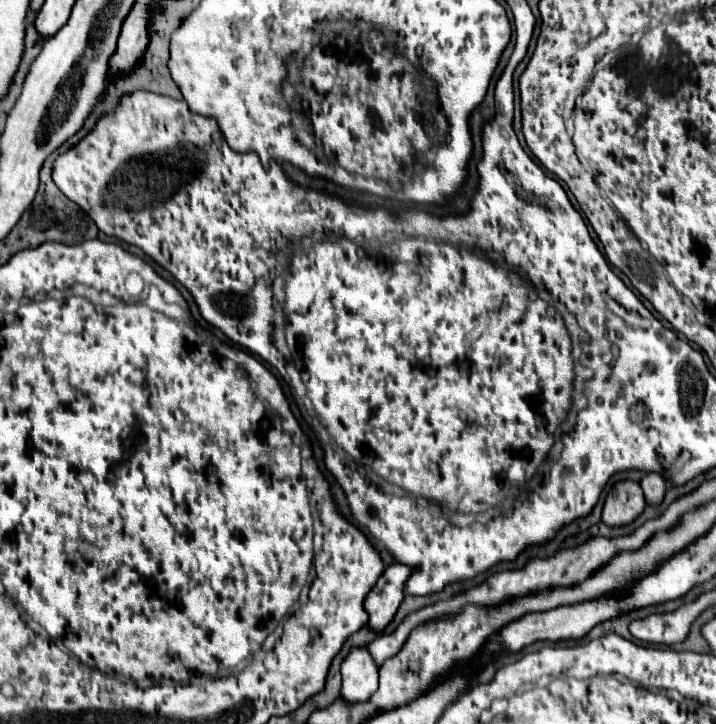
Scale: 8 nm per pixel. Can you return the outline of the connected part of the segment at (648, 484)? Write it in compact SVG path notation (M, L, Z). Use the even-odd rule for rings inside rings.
M647 474L641 480L641 488L643 488L643 494L645 494L647 504L649 506L659 506L663 502L667 484L665 484L665 480L663 480L661 474Z

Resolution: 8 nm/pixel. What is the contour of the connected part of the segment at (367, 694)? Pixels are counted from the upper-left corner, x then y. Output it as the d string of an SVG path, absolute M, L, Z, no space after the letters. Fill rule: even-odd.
M353 648L341 664L341 700L367 702L377 690L377 666L367 648Z

